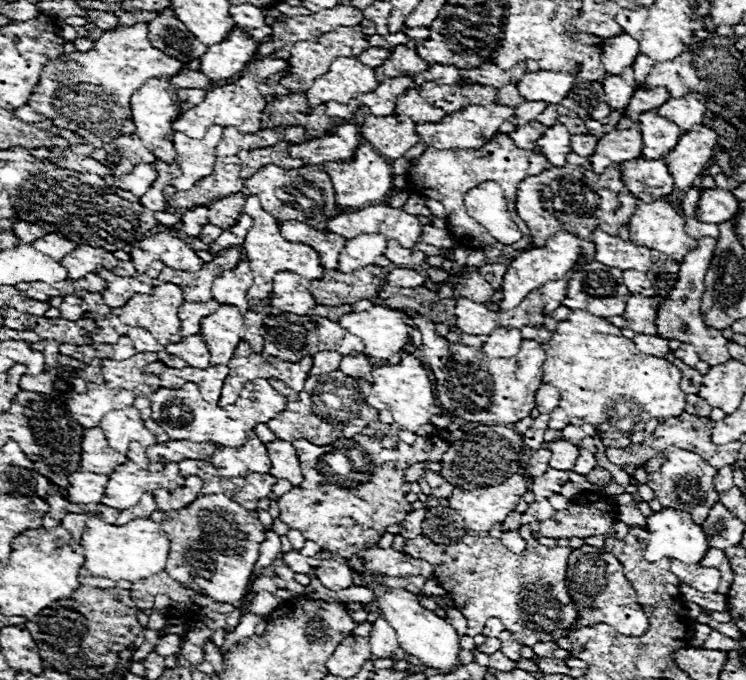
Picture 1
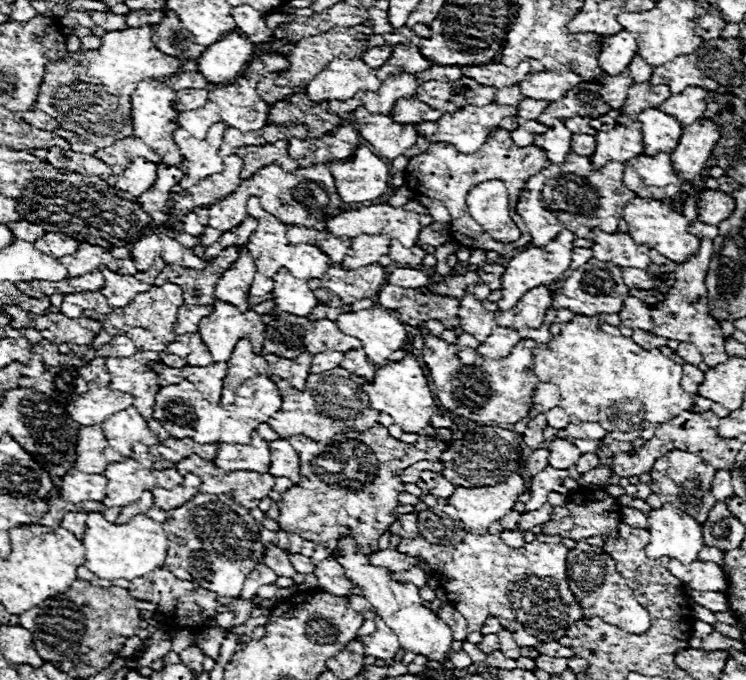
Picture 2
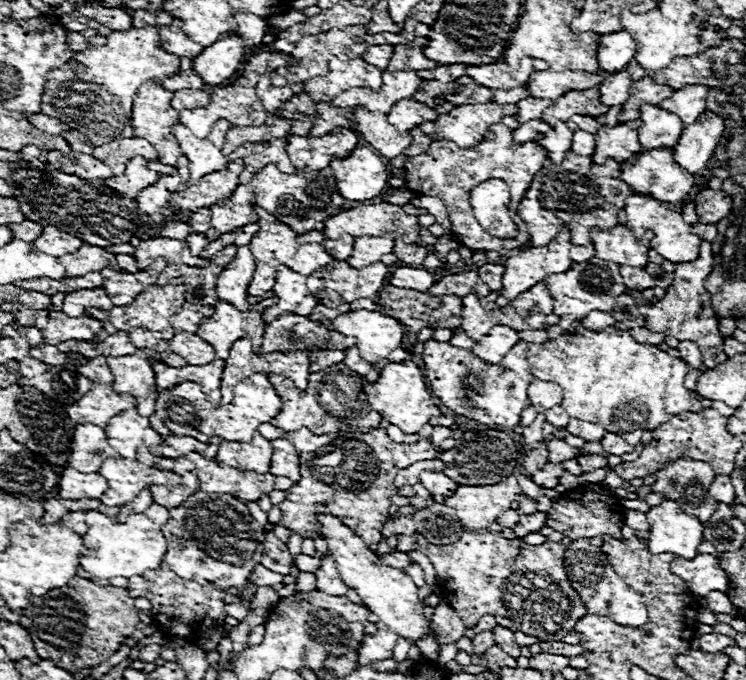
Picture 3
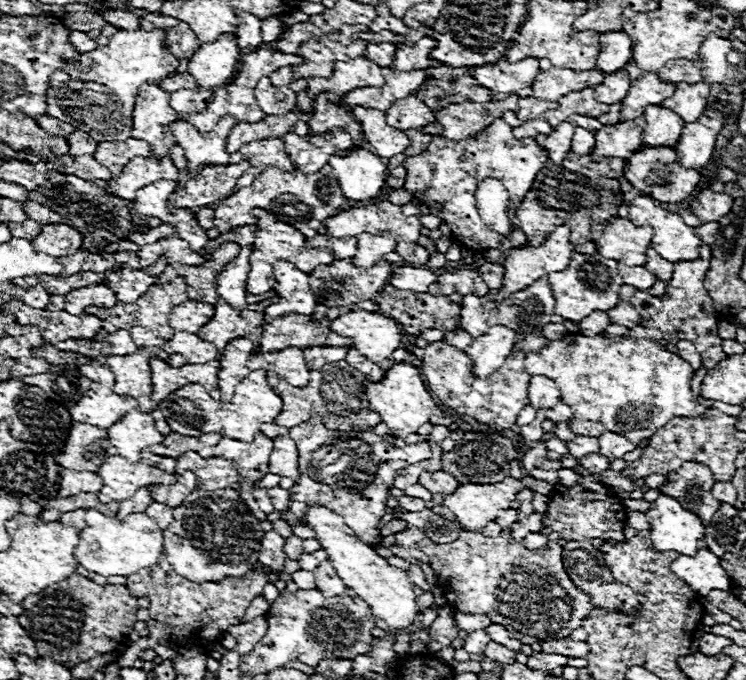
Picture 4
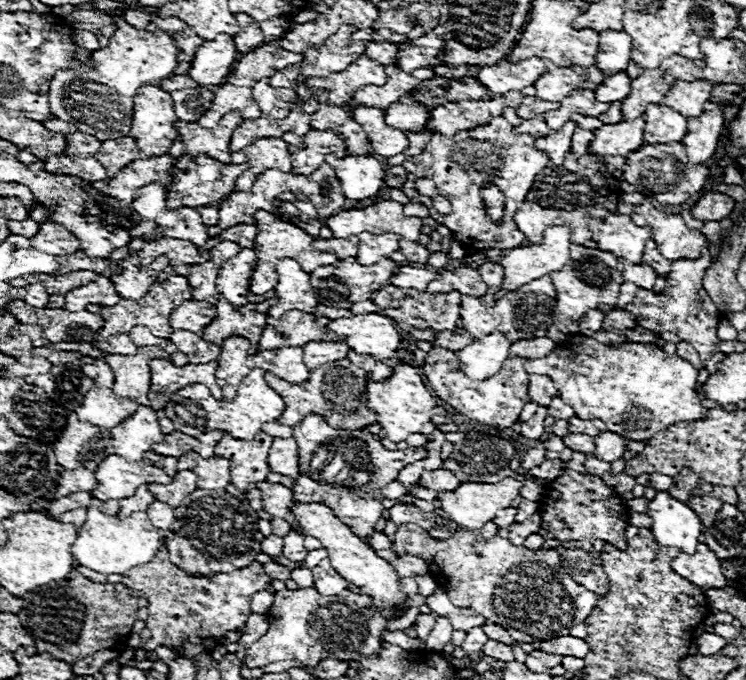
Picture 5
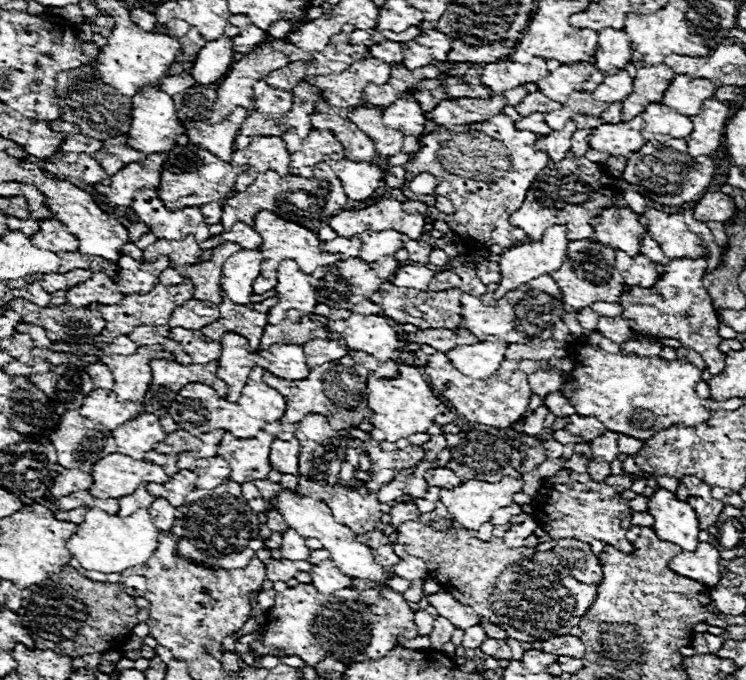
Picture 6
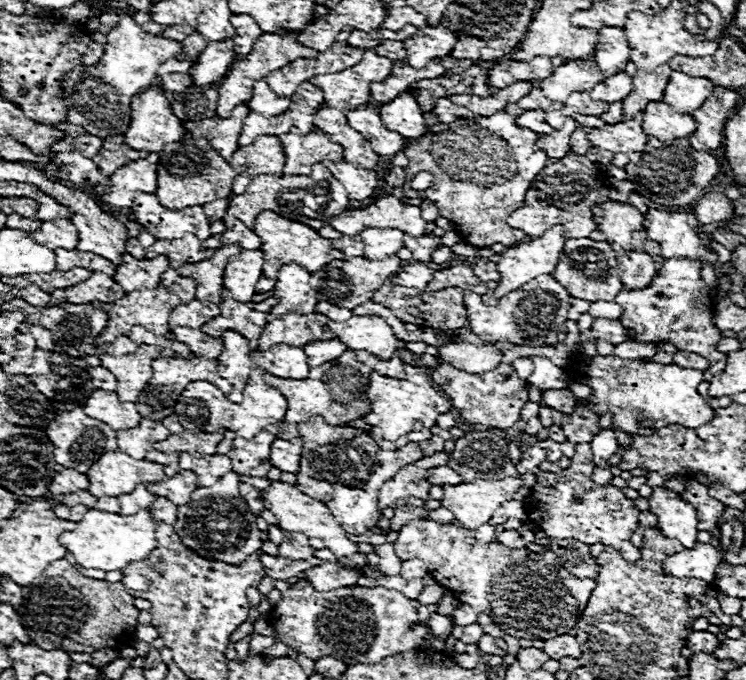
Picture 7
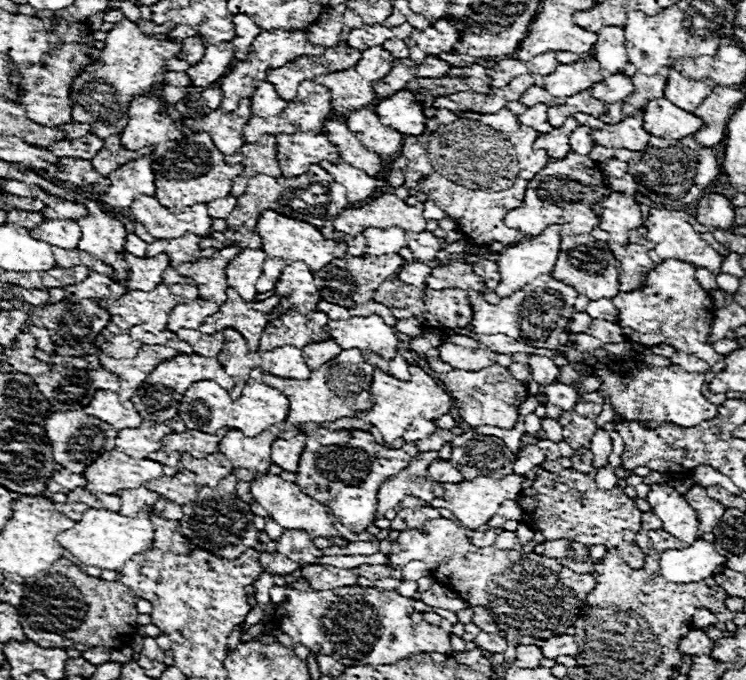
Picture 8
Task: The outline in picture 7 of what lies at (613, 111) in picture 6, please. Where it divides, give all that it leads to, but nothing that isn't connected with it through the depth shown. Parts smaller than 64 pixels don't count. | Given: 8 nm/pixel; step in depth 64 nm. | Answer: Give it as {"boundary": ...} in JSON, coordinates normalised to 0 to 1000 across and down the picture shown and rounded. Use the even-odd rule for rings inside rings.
{"boundary":[[[820,153],[815,159],[815,165],[810,165],[804,171],[804,176],[810,176],[812,182],[828,182],[828,179],[834,179],[834,153]]]}

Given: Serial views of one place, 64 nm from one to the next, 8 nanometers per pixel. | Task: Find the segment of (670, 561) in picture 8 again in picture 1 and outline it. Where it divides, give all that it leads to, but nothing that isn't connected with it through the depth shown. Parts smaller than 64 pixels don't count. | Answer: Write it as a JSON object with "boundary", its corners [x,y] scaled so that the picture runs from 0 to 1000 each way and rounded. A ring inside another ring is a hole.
{"boundary":[[[901,824],[898,835],[909,847],[909,853],[938,871],[960,871],[965,859],[965,841],[960,835],[944,835],[938,829],[914,829],[909,824]]]}

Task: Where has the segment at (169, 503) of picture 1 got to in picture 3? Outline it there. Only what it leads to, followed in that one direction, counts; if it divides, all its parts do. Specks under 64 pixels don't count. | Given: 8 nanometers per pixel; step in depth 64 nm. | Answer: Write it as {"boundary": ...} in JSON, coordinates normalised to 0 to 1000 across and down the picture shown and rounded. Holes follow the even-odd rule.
{"boundary":[[[252,697],[252,709],[231,715],[231,718],[223,718],[223,715],[204,715],[201,718],[206,738],[214,741],[214,744],[220,744],[220,747],[236,747],[236,744],[241,744],[263,721],[265,721],[265,703],[260,697],[257,700]]]}

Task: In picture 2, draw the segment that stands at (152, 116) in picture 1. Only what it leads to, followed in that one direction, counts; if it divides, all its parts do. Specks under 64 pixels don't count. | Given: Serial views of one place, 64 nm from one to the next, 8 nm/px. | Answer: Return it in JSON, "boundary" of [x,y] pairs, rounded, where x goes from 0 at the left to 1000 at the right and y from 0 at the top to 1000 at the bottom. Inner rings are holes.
{"boundary":[[[193,118],[190,124],[185,124],[185,129],[177,141],[180,200],[185,200],[188,206],[193,206],[193,212],[206,218],[206,224],[212,224],[212,229],[214,229],[214,238],[220,238],[225,244],[228,241],[239,244],[244,235],[239,215],[231,206],[231,194],[236,191],[236,171],[239,171],[239,165],[233,162],[233,141],[236,141],[236,135],[231,129],[223,129],[223,124],[214,118]]]}

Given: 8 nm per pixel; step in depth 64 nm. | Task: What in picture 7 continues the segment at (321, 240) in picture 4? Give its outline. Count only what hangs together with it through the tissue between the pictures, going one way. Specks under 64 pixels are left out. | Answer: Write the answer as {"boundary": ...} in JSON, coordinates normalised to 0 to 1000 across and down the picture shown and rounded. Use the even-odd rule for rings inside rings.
{"boundary":[[[464,347],[458,350],[450,350],[445,353],[445,365],[461,371],[468,378],[483,378],[485,376],[485,368],[488,368],[488,356],[483,347]]]}

